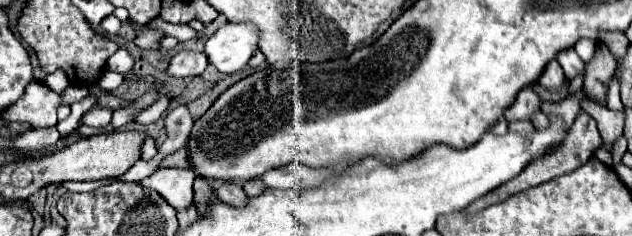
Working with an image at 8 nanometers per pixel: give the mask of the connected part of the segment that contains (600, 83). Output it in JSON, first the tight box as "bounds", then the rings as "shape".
{"bounds":[583,44,615,104],"shape":[[[599,44],[593,58],[585,64],[585,84],[583,88],[591,96],[591,100],[605,104],[607,84],[615,72],[615,58],[607,50],[607,46]]]}

